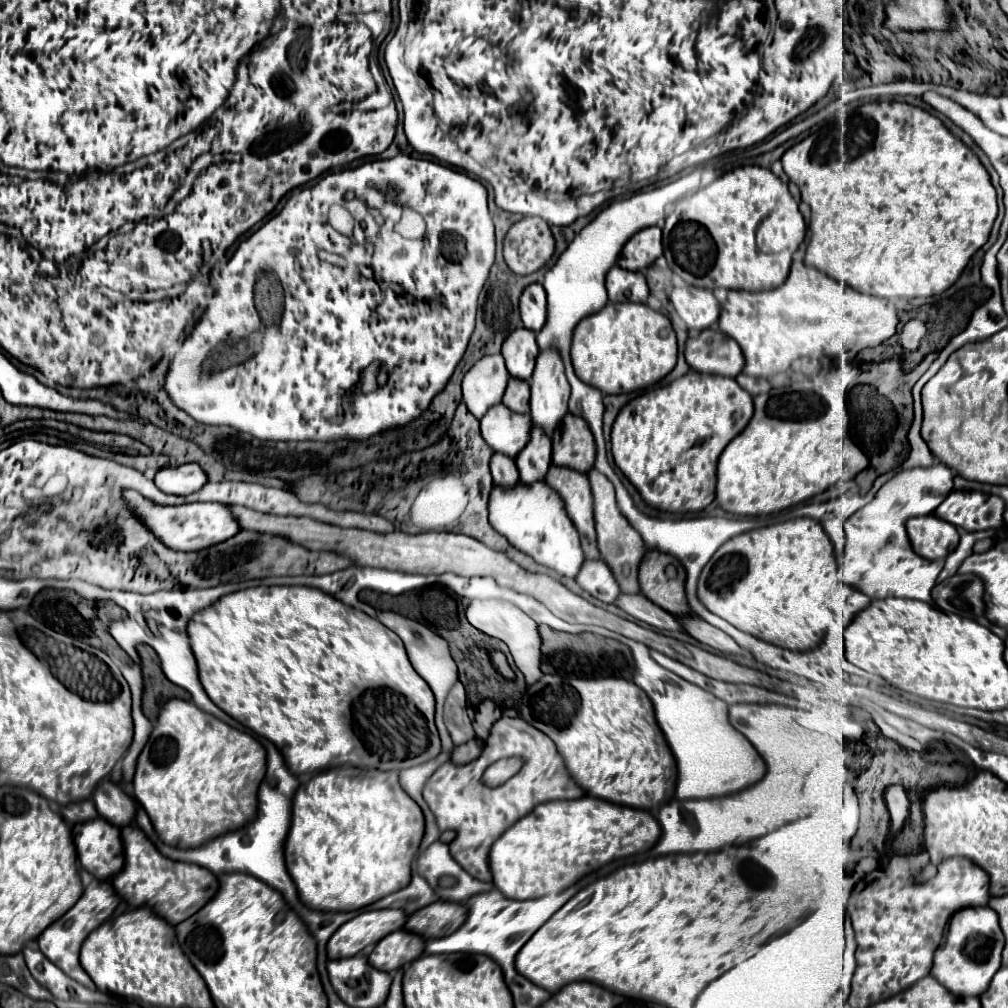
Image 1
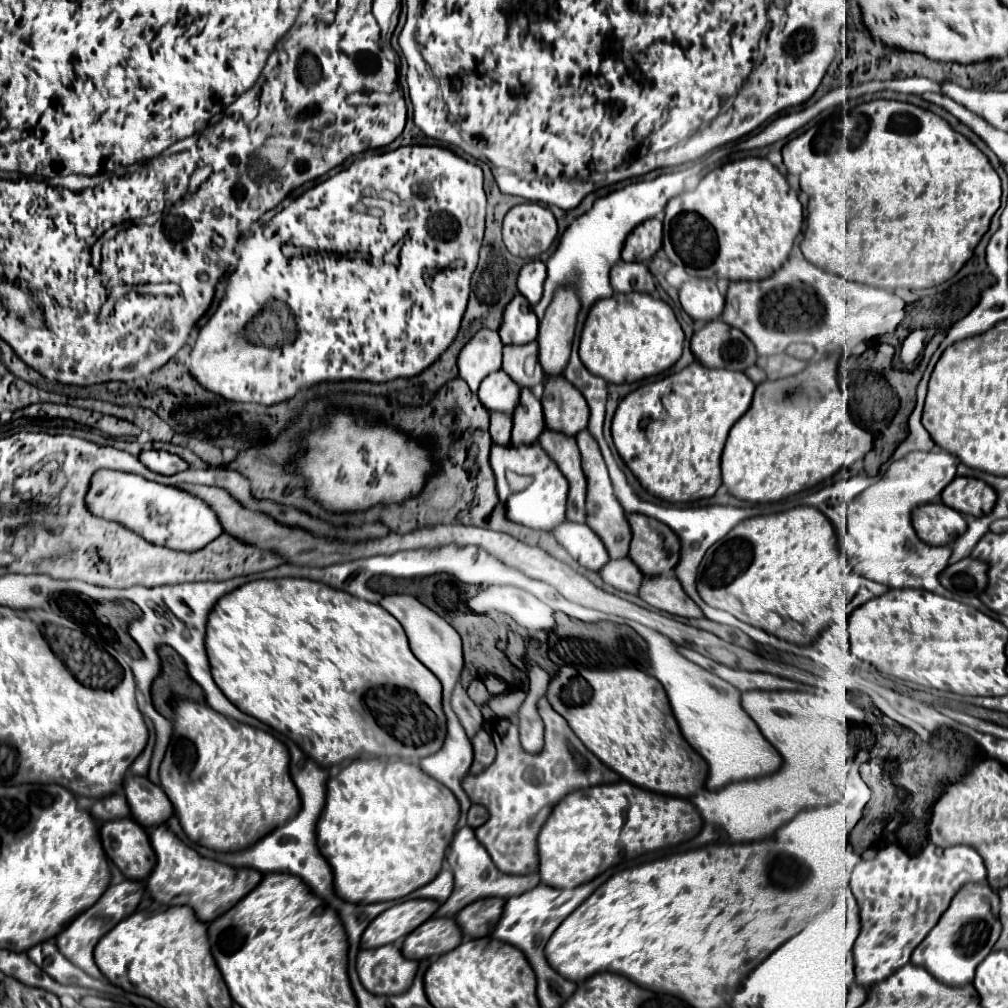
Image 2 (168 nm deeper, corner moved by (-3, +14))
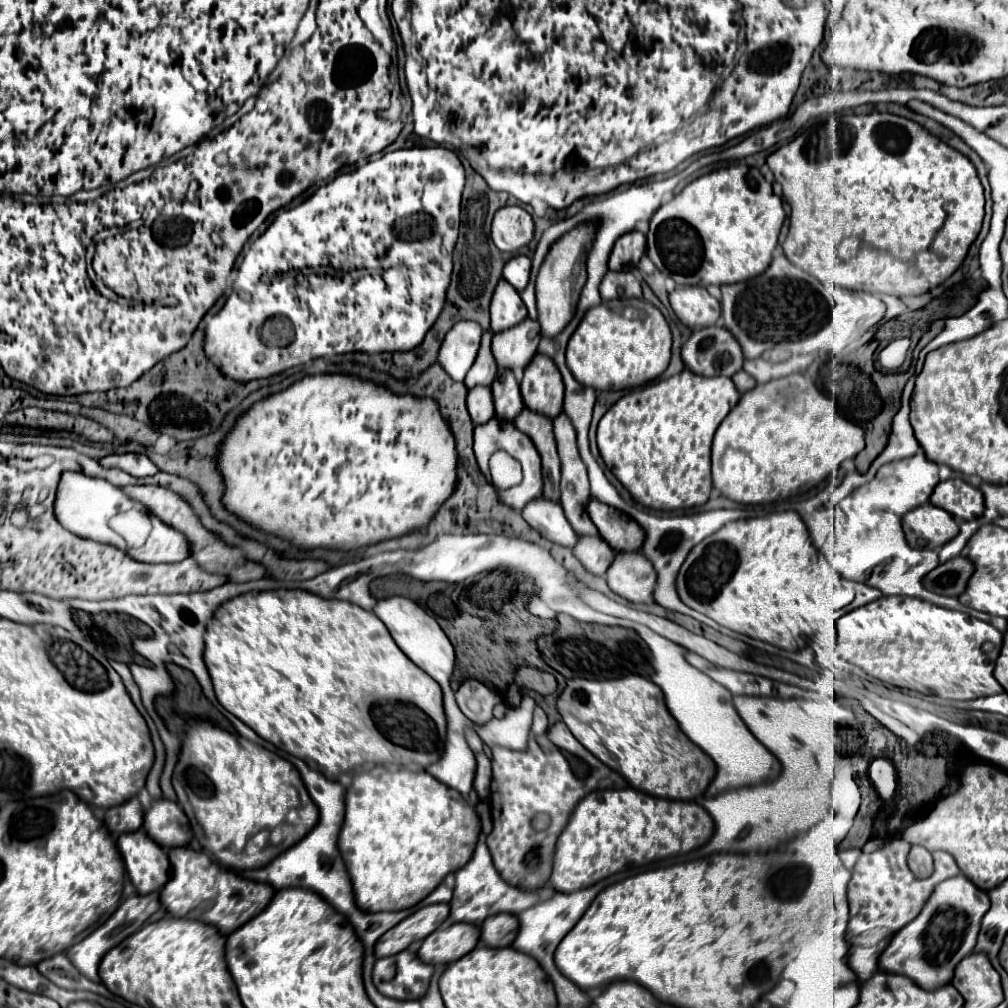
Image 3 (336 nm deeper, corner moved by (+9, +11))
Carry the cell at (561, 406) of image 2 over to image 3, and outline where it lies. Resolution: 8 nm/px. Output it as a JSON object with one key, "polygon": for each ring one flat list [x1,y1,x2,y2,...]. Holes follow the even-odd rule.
{"polygon":[[537,355,525,367,521,381,523,403,551,419,563,411,563,379,555,363,547,355]]}

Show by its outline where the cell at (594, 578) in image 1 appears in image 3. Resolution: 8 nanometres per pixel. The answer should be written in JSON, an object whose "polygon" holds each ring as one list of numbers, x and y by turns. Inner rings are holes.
{"polygon":[[541,495,537,497,537,501,529,501,529,505,525,505,523,517,535,531,551,539,553,543,559,543,563,547,573,547,577,541,577,533,571,529,557,501,549,501]]}

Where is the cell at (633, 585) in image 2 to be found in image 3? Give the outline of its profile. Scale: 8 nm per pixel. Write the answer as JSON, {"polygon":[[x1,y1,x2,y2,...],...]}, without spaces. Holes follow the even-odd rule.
{"polygon":[[577,535,577,545,573,545,573,555,595,575,605,575,607,567,613,563,613,549,605,539]]}

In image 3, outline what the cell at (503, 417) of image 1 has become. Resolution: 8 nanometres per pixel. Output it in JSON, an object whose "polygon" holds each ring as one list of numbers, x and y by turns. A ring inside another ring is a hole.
{"polygon":[[483,331,481,349,477,353,477,361,473,363,473,369,469,369,469,373,465,377,465,385,467,387,475,387,475,385,491,387,491,383,495,381,497,363,493,361,493,353,491,353,491,337,493,337,493,333]]}

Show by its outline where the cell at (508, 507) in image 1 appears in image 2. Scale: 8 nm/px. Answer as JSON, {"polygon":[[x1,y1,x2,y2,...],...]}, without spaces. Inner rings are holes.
{"polygon":[[495,446,491,448,491,468,495,472,497,478,497,494,499,500,505,504,507,510,507,518,515,524,533,528,533,530,541,530,541,532,553,532,559,524,567,522,565,518,565,506,567,506,567,478,561,474,561,470,557,470,557,464,545,454,545,450,541,446],[505,472,517,472,523,476,533,476,533,482,521,490,521,492,511,492,509,482,505,478]]}

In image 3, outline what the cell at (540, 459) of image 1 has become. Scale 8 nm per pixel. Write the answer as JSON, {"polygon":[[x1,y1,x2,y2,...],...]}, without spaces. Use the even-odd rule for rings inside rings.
{"polygon":[[497,369,497,381,493,381,491,391,495,401,495,413,503,421,513,421,525,407,521,399,519,383,515,375,509,373,509,369]]}

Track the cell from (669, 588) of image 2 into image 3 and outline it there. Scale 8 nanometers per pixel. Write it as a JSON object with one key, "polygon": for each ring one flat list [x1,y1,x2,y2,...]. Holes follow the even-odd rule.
{"polygon":[[613,553,613,565,605,573,611,591,635,603,651,603,657,575,649,559,641,553]]}

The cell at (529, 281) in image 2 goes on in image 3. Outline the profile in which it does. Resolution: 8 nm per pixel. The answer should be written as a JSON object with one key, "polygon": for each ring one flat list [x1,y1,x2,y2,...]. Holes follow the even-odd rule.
{"polygon":[[515,255,505,263,503,279,507,279,517,291,523,291,527,287,531,273,531,259,527,255]]}

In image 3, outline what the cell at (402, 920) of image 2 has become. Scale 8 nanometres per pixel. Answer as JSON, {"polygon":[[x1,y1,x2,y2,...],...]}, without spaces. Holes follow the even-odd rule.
{"polygon":[[437,903,419,909,405,921,401,921,395,929,383,935,375,947,377,957,391,957,393,953,405,951,411,943,423,941,431,931,435,931,449,917,449,905]]}

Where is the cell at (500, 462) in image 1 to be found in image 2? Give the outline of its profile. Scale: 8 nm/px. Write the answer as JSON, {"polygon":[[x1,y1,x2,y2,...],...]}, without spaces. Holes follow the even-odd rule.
{"polygon":[[491,412,491,440,493,444,499,446,511,446,511,428,513,422,507,414,499,414,499,412]]}

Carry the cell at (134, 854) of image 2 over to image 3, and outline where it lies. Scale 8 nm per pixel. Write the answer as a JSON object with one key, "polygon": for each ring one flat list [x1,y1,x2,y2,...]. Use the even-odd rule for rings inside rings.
{"polygon":[[145,831,125,833,117,839,125,869,139,895,159,891,169,881,169,857,161,845,149,841]]}

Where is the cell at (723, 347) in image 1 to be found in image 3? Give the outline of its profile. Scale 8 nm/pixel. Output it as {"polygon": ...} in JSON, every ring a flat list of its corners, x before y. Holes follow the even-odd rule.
{"polygon":[[705,327,693,331,689,341,683,345,681,357,689,371,705,377,731,377,741,371,745,361,737,339,725,327]]}

